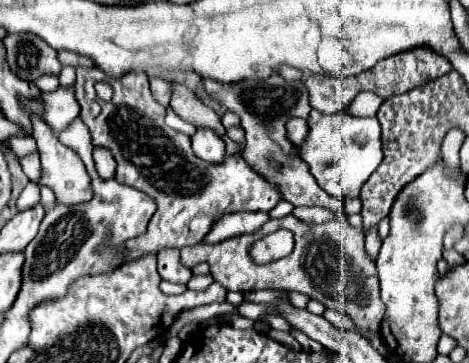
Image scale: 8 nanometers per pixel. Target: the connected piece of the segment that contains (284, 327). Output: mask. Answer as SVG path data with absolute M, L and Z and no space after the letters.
M265 316L265 318L263 318L263 322L269 322L269 324L271 324L271 328L281 330L281 332L291 332L291 330L293 330L293 328L291 328L291 324L289 324L285 318L281 318L281 316Z

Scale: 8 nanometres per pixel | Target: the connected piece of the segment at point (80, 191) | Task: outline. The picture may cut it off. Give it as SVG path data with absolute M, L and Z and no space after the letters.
M35 120L33 138L37 142L37 152L39 152L39 160L41 160L41 178L37 180L37 184L39 186L49 186L55 192L55 196L57 196L55 204L75 206L75 204L89 202L93 198L91 180L89 180L79 156L75 152L71 152L71 148L63 146L59 142L57 134L51 130L51 126L45 124L43 120Z

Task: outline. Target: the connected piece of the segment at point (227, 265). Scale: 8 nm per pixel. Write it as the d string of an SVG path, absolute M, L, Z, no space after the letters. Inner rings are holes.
M289 214L279 220L267 220L263 228L251 234L233 236L213 246L195 244L191 248L183 248L181 262L187 268L207 262L211 266L213 280L221 284L225 290L251 292L267 288L267 290L303 292L309 298L321 302L325 308L349 316L361 330L371 332L379 330L385 312L385 304L379 298L379 278L375 260L365 252L365 234L363 230L353 228L349 226L349 222L343 220L329 220L325 224L305 224ZM279 228L293 232L295 236L293 252L267 266L257 266L249 256L251 244L261 236L271 234Z

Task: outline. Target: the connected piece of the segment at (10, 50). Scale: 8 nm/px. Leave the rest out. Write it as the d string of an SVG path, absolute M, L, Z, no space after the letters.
M7 34L3 38L3 46L7 50L7 64L11 72L19 78L33 82L43 74L59 76L61 64L57 60L57 52L43 44L37 36L31 34Z

